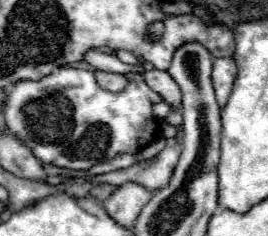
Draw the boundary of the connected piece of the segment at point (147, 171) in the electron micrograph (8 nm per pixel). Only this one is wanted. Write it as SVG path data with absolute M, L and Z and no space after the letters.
M167 139L165 149L153 159L145 163L135 163L129 169L119 169L111 171L105 175L93 177L99 183L111 183L111 185L125 185L125 183L137 183L151 193L157 193L159 189L167 187L171 181L171 175L177 167L181 155L181 143L177 139Z

